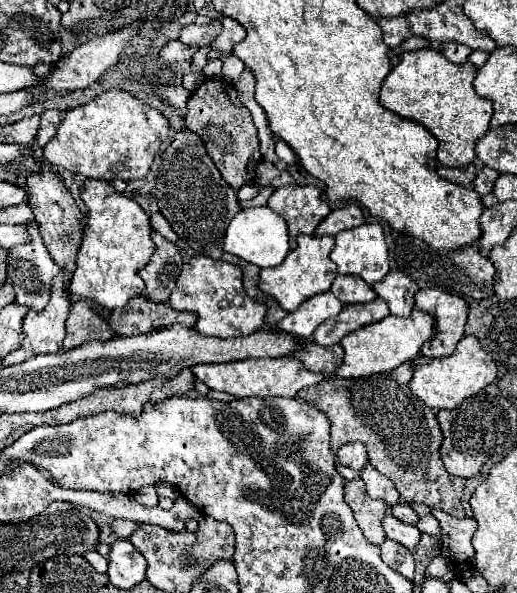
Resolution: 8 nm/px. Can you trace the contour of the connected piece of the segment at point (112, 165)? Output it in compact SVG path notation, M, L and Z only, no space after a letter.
M111 89L97 99L61 115L57 135L43 147L45 159L71 173L89 179L133 181L149 173L161 141L169 133L169 121L133 95Z

